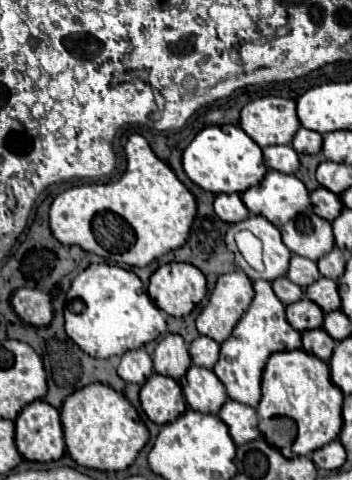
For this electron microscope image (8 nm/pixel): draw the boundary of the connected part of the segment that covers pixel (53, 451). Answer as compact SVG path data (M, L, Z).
M42 399L26 405L16 419L16 445L28 461L48 463L64 457L60 411Z

